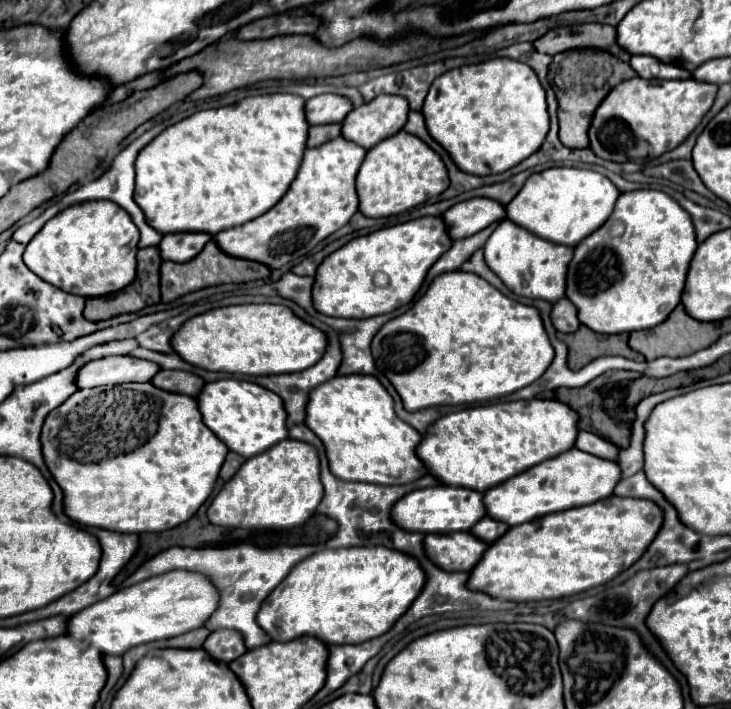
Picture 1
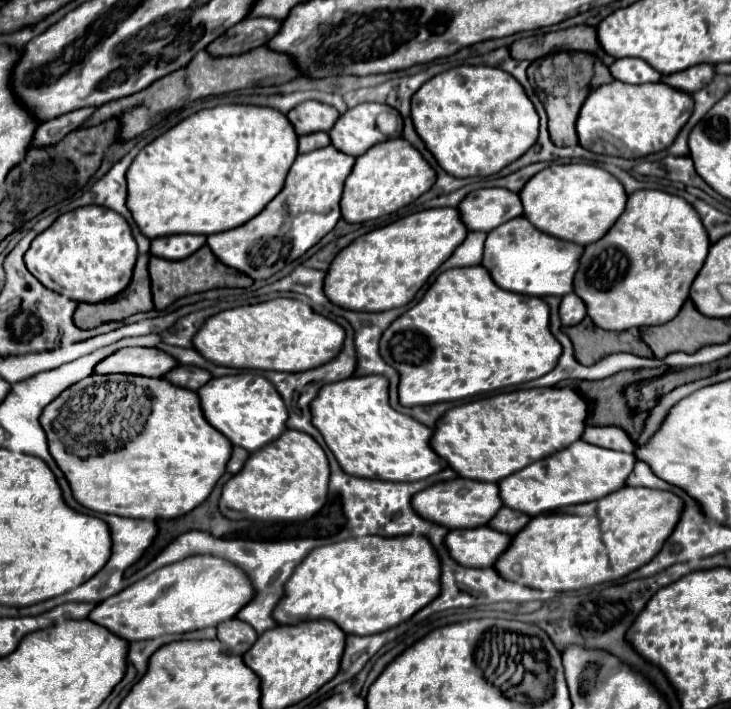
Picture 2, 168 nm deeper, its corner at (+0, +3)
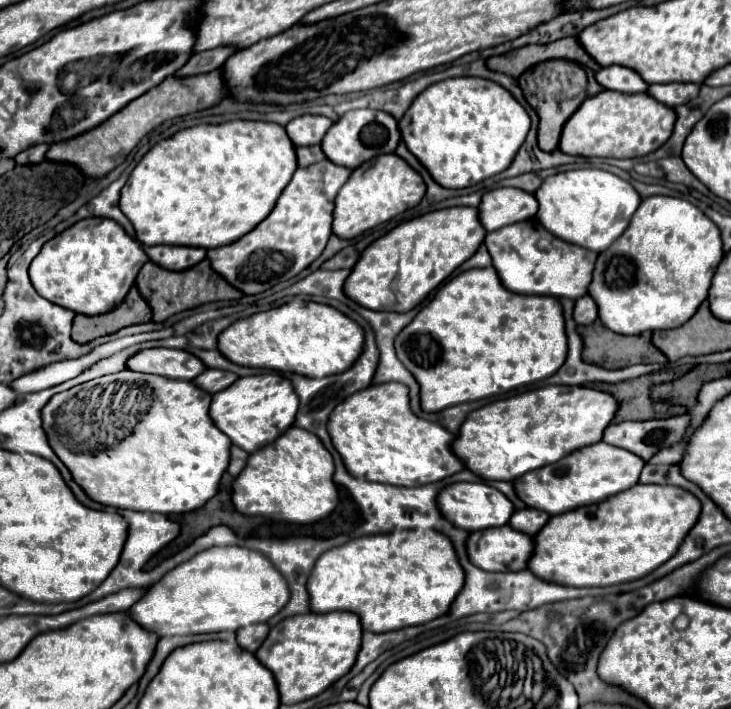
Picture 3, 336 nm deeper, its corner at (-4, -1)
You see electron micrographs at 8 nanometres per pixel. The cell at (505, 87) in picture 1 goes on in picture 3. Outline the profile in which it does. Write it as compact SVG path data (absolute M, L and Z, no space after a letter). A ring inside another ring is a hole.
M464 76L428 86L428 90L424 90L424 94L420 94L416 102L412 102L408 114L404 114L398 126L406 148L422 162L422 166L430 172L434 182L438 182L444 188L466 188L510 166L530 130L530 116L500 84L484 78Z

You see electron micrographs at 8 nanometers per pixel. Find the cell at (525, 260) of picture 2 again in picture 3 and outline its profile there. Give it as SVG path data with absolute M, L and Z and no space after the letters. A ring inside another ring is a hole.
M536 218L516 222L496 232L490 232L484 244L492 256L494 268L502 284L518 294L540 294L556 298L566 296L572 300L582 298L588 292L594 262L598 258L598 254L592 250L556 238Z

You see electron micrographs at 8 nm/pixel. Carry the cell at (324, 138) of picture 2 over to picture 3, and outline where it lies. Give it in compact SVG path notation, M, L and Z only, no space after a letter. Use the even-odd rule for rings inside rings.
M302 146L302 148L296 148L296 158L298 158L298 166L304 168L324 160L324 154L320 146Z

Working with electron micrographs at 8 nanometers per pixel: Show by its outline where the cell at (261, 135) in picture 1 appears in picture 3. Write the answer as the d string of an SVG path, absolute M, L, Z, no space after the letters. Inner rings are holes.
M250 120L200 124L158 142L138 162L120 194L120 210L132 222L138 242L144 246L202 246L210 250L232 244L254 230L272 212L296 168L296 150L278 124Z

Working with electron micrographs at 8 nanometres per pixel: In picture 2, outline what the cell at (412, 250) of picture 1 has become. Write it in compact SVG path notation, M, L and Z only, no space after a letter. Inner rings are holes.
M456 208L422 210L406 218L400 218L384 228L376 228L356 238L352 244L348 244L344 250L336 254L324 278L324 294L332 304L340 308L348 308L348 310L384 312L388 308L406 306L416 296L416 292L424 286L424 282L434 274L434 270L456 250L456 246L462 244L466 234L468 230L462 224Z

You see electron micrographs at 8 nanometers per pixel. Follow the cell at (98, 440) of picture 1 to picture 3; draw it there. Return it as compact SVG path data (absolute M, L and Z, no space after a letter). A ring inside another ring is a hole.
M122 370L118 374L108 374L90 382L84 382L76 388L70 388L68 392L60 392L52 396L52 400L44 406L42 410L42 422L44 422L44 432L48 436L50 448L56 452L56 456L66 464L66 468L72 472L76 484L98 504L104 506L114 506L114 508L128 508L128 510L138 510L138 512L160 512L160 514L182 514L182 512L192 512L200 506L204 506L216 492L222 474L228 468L230 462L230 438L216 428L212 422L208 408L210 408L212 396L204 390L200 390L194 382L188 380L170 380L164 376L156 374L144 374L144 372L132 372L132 370Z

